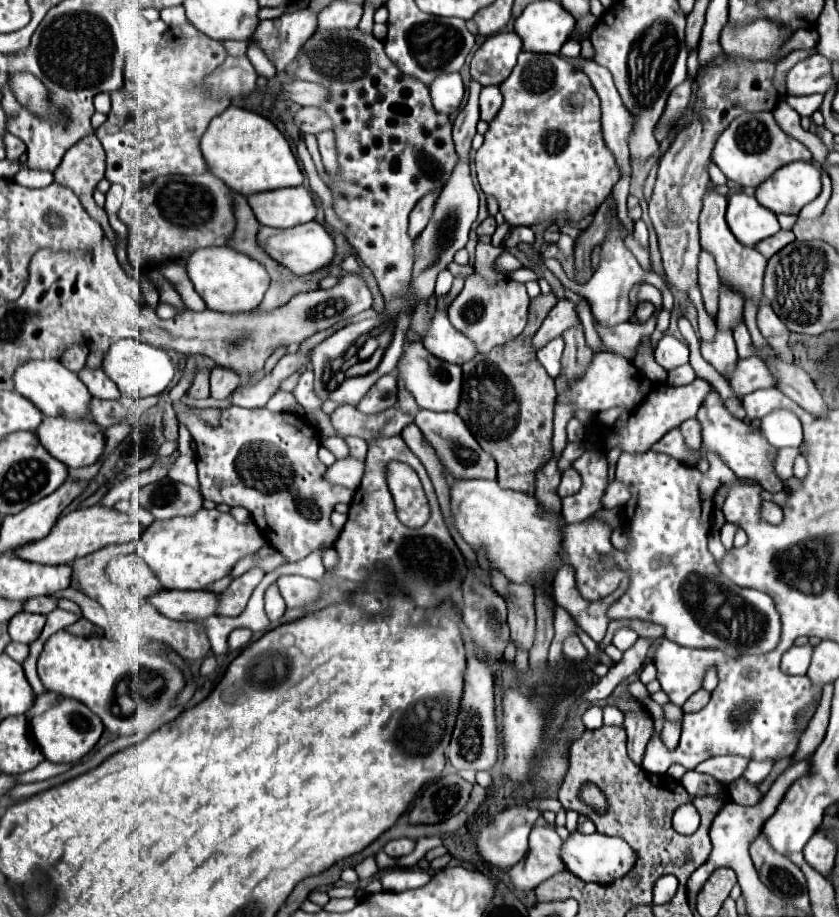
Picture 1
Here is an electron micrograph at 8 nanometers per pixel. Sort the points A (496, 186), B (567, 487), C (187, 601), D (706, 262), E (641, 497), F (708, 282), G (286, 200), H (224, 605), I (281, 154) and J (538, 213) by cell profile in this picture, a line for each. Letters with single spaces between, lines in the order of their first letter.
A J
B
C
D F
E
G
H
I

